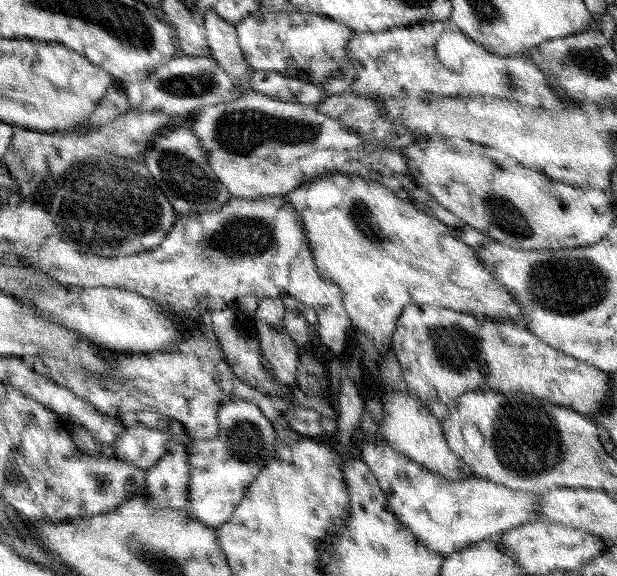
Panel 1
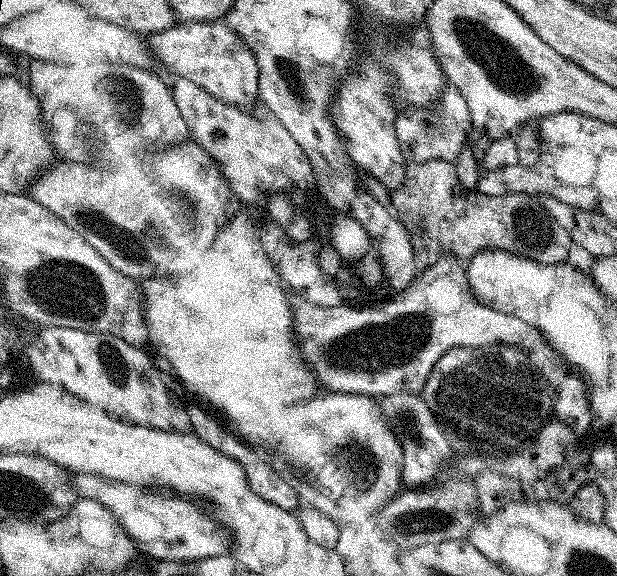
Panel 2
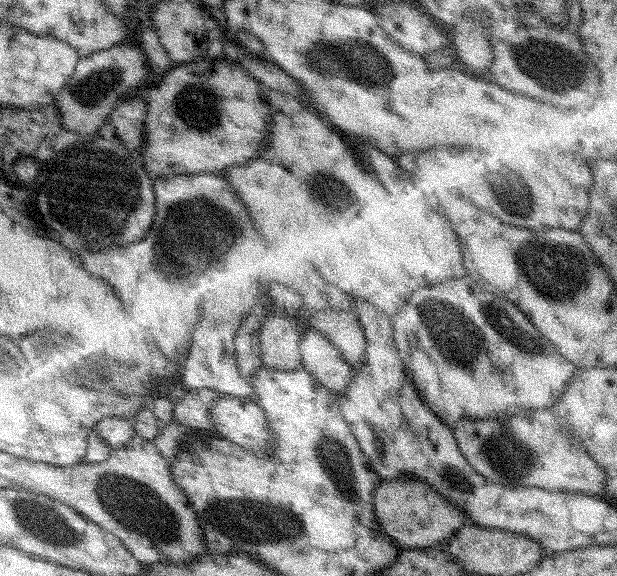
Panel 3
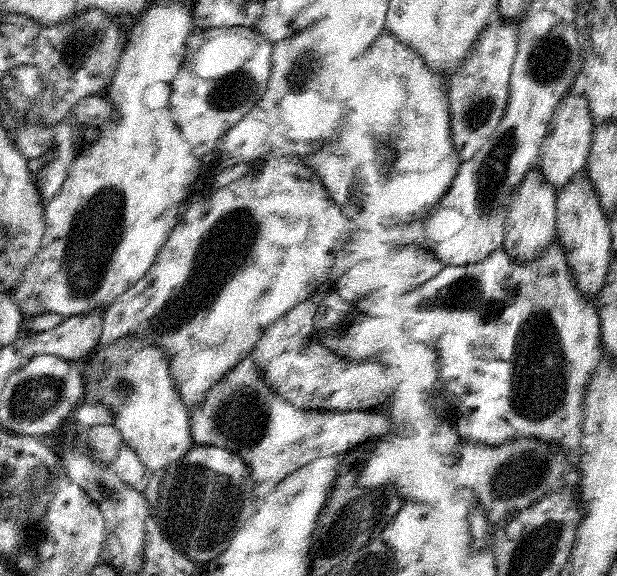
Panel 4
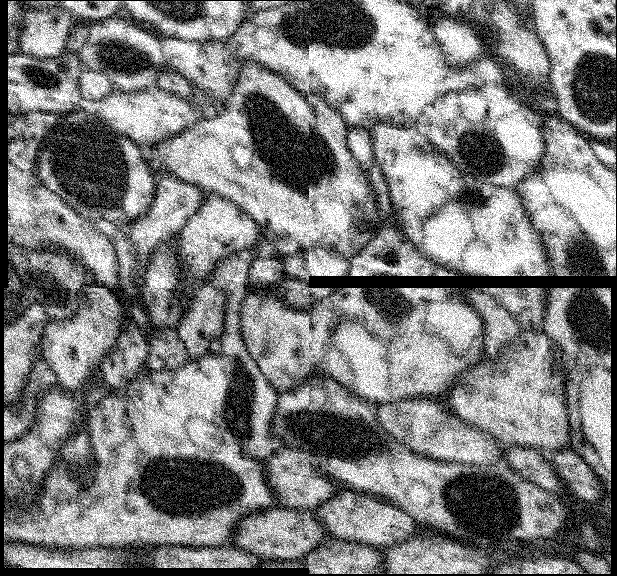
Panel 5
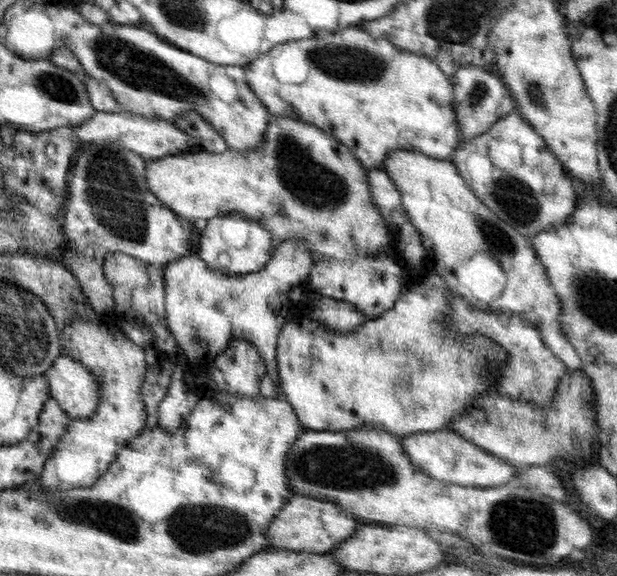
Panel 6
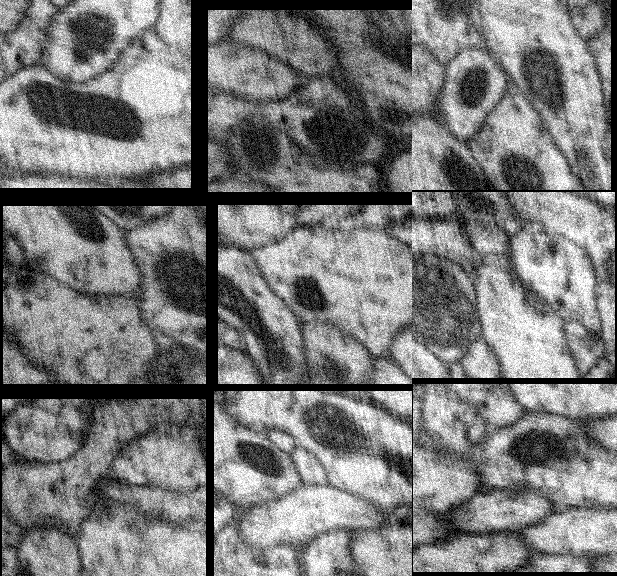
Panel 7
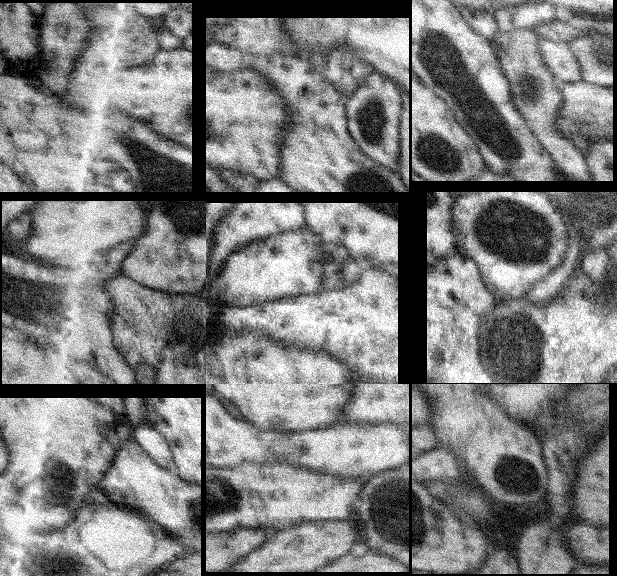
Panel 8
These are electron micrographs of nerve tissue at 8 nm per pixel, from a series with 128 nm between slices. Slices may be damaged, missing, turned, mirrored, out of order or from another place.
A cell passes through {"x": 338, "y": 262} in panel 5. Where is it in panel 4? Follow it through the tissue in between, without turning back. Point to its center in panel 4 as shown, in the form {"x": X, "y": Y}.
{"x": 484, "y": 187}

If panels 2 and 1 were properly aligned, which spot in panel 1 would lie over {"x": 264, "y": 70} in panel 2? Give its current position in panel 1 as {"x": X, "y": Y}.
{"x": 380, "y": 521}

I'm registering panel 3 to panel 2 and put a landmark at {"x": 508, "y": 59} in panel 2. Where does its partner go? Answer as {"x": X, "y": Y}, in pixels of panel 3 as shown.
{"x": 140, "y": 512}

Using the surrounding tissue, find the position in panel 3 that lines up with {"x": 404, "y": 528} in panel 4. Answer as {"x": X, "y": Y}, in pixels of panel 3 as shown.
{"x": 72, "y": 395}

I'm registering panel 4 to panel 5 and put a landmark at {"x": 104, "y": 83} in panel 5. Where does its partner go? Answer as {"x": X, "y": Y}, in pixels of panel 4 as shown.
{"x": 125, "y": 474}

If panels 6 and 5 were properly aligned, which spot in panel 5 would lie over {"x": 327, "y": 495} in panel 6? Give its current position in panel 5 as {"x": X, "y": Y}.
{"x": 292, "y": 455}

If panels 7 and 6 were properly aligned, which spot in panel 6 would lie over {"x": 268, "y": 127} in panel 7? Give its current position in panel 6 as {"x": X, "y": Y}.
{"x": 456, "y": 519}

